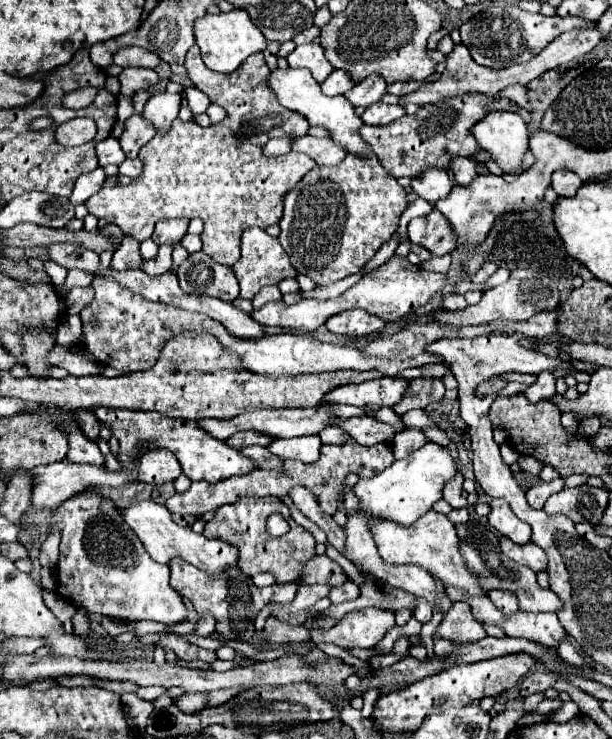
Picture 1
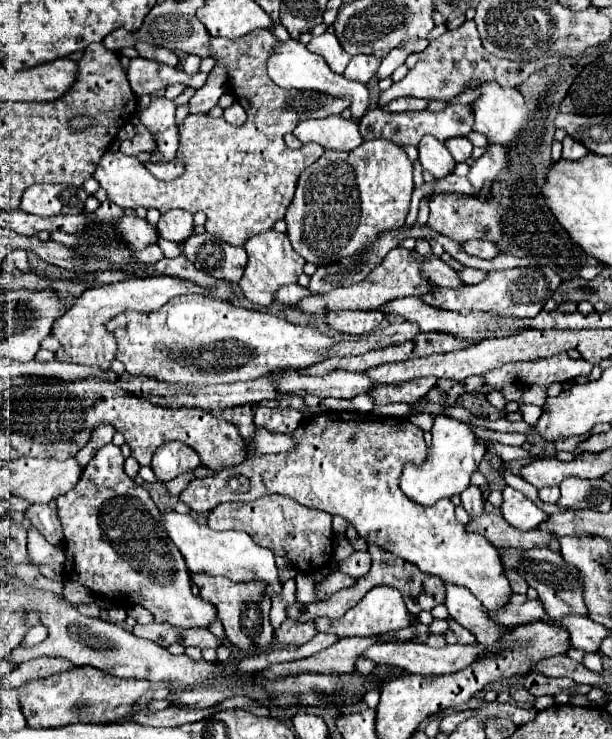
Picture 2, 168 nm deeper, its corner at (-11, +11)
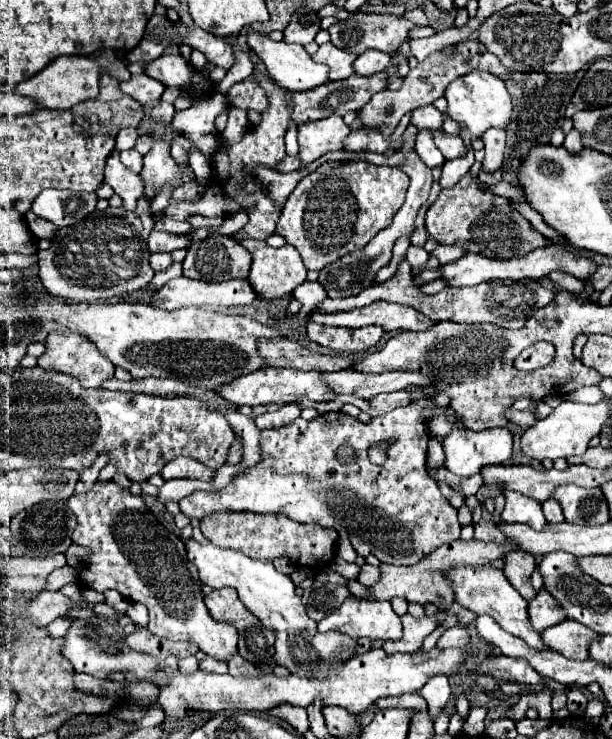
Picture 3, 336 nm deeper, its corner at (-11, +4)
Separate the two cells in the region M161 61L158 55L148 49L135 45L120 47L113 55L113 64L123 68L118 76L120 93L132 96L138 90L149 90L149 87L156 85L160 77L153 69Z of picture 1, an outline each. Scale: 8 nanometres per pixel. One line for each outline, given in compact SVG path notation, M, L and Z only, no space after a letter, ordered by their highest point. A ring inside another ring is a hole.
M135 45L120 47L113 55L113 64L121 68L155 69L161 61L152 51Z
M123 68L118 79L121 82L120 93L124 96L132 96L138 90L149 90L160 81L155 70L146 68Z

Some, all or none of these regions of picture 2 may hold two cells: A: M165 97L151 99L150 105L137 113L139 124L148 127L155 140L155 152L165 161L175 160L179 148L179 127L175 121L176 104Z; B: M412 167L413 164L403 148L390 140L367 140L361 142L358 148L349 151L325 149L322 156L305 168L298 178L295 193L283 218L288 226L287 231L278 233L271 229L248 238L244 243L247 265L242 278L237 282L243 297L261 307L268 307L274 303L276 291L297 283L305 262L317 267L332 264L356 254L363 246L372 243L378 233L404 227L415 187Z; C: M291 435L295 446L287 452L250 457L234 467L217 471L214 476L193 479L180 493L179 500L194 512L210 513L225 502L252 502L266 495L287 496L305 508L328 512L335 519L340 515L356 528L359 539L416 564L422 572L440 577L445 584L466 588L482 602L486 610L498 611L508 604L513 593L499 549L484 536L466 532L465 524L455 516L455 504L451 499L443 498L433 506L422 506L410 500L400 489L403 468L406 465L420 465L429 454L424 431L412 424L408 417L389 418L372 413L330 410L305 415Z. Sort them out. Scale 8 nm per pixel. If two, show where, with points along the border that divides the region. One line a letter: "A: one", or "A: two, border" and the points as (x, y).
A: one
B: two, border (285, 233), (291, 247), (305, 261)
C: one

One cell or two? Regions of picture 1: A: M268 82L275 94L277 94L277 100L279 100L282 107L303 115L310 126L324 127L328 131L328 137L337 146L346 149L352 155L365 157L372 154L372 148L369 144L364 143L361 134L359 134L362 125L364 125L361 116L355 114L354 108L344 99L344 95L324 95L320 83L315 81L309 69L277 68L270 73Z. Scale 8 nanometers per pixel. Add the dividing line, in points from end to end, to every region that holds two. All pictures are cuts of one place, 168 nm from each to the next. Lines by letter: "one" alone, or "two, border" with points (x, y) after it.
A: one

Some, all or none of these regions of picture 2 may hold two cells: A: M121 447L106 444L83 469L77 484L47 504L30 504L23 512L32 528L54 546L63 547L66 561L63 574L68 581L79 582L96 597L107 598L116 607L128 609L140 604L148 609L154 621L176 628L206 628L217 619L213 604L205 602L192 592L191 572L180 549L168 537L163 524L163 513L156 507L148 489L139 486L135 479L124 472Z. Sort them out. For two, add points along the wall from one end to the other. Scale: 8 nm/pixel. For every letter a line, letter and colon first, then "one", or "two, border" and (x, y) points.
A: two, border (55, 500), (63, 534), (63, 546)

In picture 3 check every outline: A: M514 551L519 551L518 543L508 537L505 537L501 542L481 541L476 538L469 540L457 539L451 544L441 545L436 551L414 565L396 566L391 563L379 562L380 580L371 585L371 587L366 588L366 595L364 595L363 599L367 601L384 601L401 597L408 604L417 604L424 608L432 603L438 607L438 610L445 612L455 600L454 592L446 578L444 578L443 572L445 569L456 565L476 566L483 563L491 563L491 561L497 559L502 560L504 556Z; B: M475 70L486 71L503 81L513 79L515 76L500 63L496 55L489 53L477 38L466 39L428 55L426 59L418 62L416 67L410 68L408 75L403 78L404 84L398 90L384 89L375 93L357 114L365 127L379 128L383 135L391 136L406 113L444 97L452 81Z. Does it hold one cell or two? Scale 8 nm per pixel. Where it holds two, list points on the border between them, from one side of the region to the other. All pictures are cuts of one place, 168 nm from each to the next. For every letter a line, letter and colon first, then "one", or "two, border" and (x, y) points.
A: one
B: one

